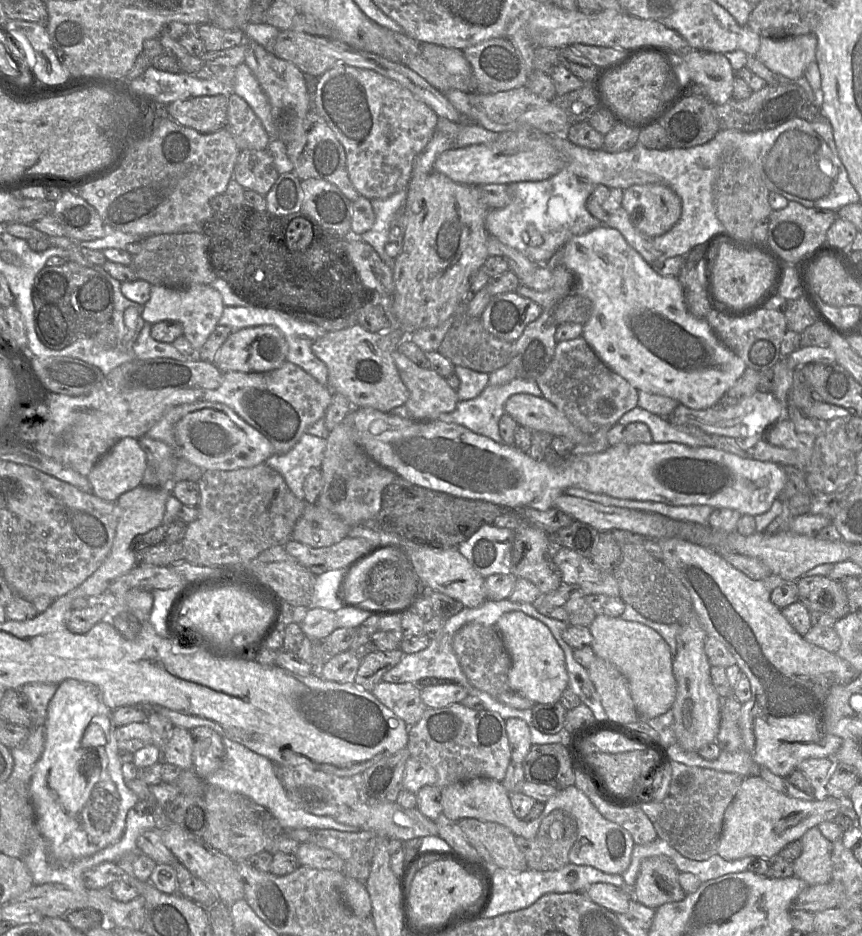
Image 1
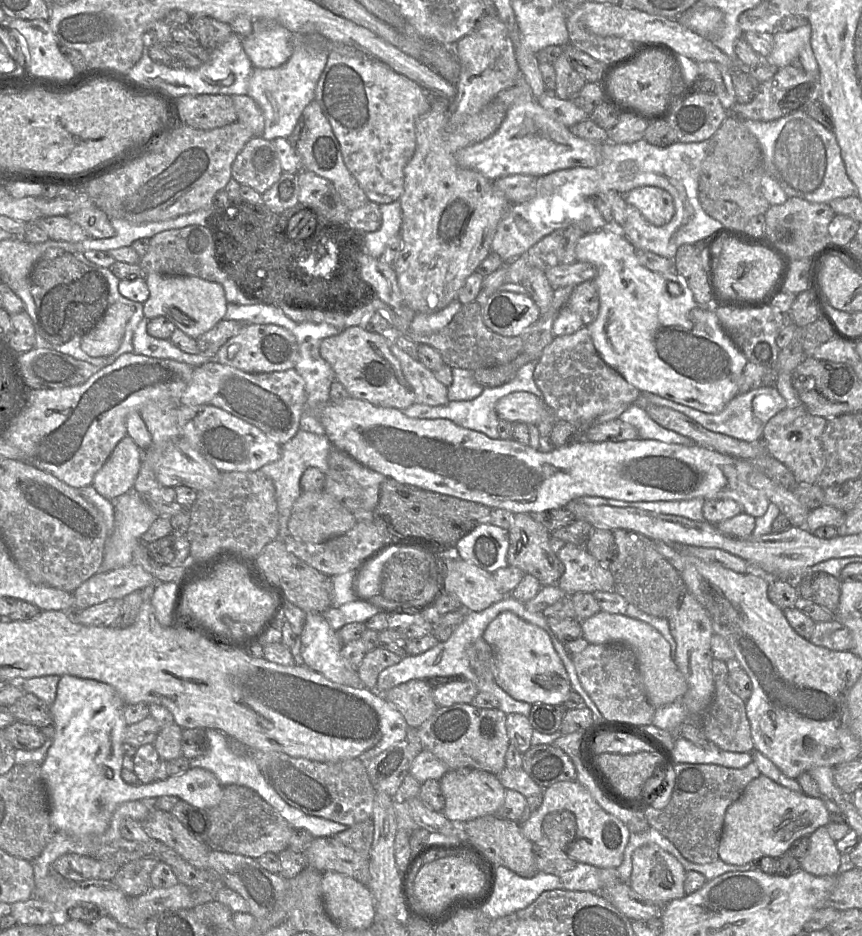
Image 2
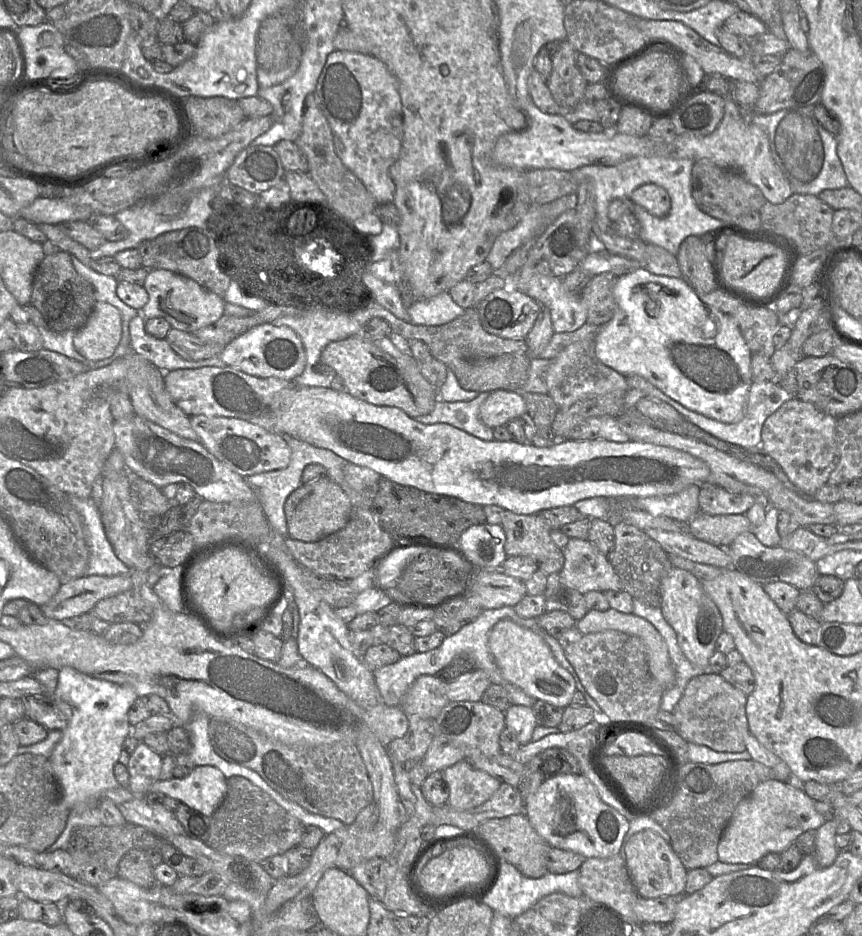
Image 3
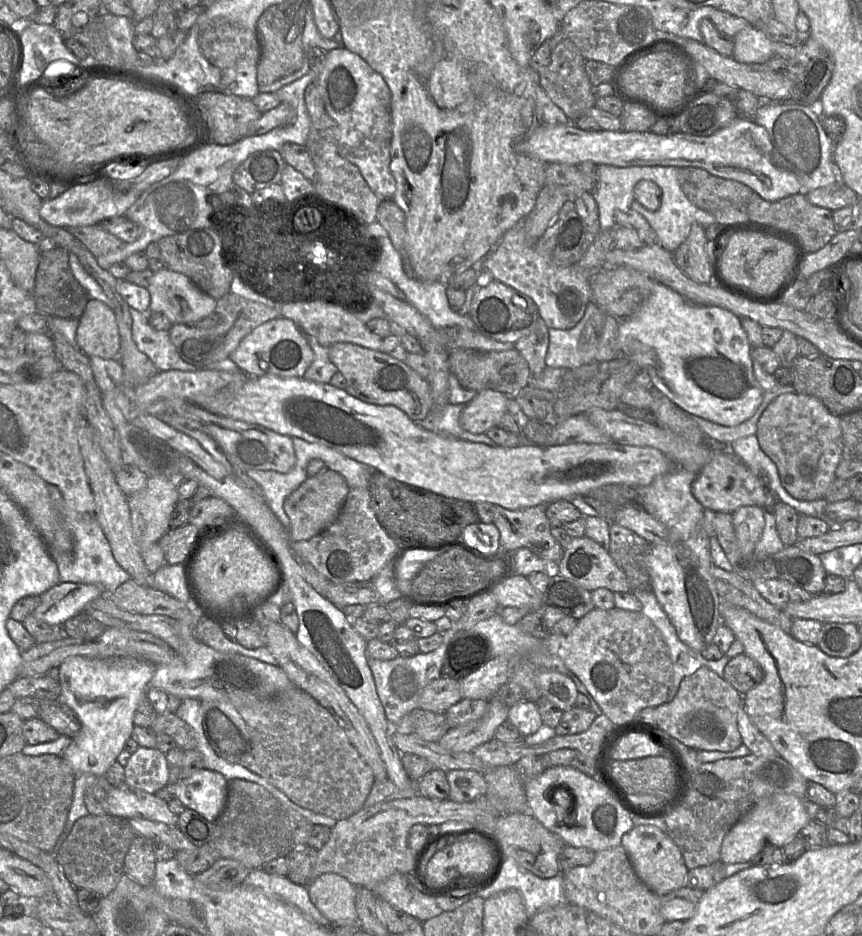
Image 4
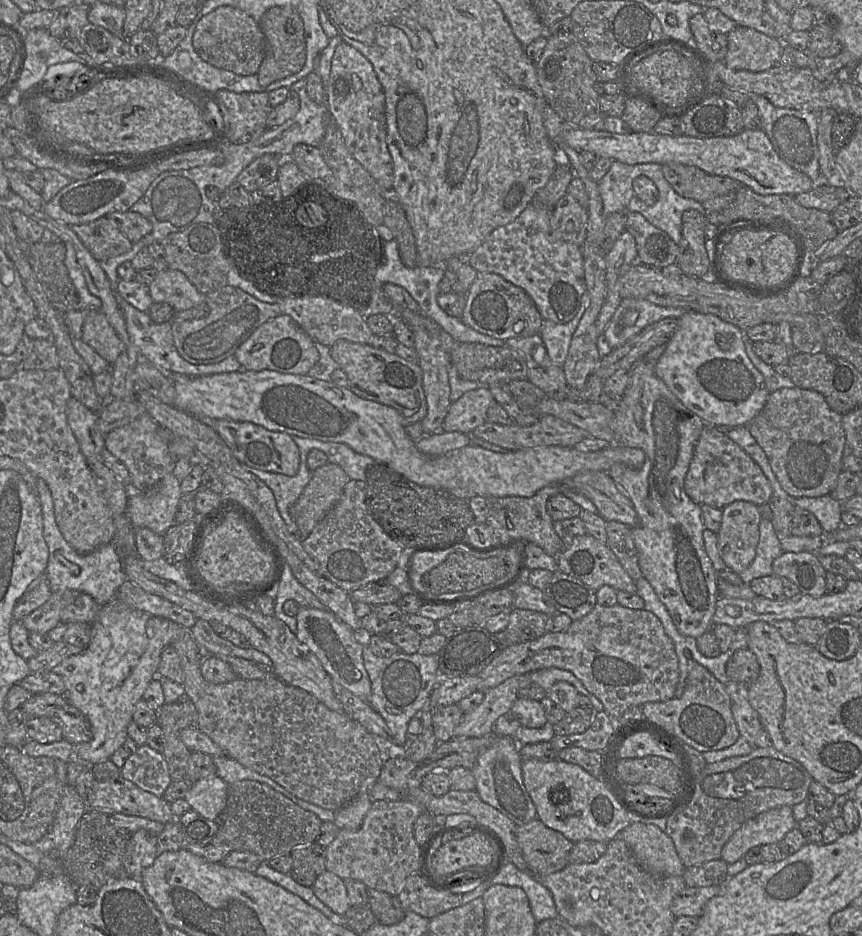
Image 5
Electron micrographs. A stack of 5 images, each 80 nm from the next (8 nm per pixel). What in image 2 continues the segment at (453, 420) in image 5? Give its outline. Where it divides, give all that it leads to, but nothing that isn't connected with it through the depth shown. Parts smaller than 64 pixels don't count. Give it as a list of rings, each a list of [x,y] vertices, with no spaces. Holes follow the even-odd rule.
[[[515,392],[497,402],[496,412],[500,420],[537,426],[544,418],[548,417],[549,408],[543,397],[529,392]]]

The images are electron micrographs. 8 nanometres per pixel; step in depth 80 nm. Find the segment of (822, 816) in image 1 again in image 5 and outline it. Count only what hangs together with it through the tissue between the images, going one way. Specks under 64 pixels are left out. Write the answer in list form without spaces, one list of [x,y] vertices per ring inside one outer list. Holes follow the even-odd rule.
[[[790,806],[765,811],[747,820],[722,848],[721,859],[732,864],[744,857],[747,851],[759,845],[779,843],[797,822]]]

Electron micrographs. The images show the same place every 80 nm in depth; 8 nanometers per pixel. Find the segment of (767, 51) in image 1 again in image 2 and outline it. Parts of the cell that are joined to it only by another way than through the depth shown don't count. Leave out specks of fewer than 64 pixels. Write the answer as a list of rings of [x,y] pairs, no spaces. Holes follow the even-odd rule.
[[[809,23],[789,32],[780,32],[773,36],[772,50],[766,61],[775,68],[797,63],[800,51],[810,45],[811,27]]]

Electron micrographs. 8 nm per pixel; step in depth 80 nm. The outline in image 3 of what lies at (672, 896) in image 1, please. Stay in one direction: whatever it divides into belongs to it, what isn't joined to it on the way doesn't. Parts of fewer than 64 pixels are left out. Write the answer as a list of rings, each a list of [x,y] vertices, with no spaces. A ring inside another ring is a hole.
[[[652,830],[639,831],[629,838],[624,846],[624,860],[638,896],[653,899],[685,894],[688,870],[671,845]]]

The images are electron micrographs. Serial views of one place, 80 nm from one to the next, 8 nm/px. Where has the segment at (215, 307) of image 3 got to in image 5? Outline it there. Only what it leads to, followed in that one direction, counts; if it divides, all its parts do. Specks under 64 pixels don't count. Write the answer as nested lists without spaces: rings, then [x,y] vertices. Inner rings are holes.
[[[166,269],[158,272],[149,285],[154,303],[165,302],[175,311],[188,310],[206,302],[206,295],[200,293],[182,272]]]

